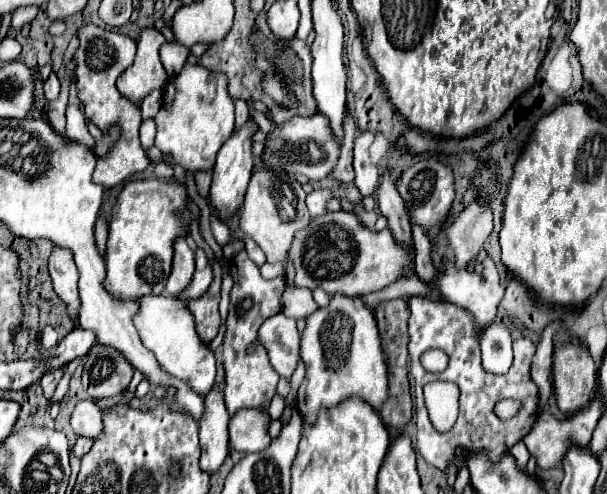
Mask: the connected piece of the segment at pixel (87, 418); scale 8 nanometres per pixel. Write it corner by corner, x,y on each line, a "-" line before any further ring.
85,398
77,402
73,416
71,416
71,428
75,430
77,436
85,436
93,440
101,434
101,428
103,428
101,408
97,406
93,398

